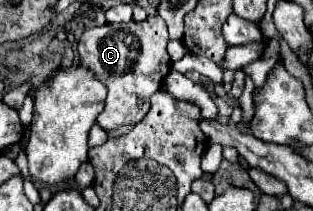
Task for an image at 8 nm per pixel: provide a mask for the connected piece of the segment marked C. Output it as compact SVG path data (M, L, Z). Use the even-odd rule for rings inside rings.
M148 16L144 22L132 20L128 24L122 22L88 28L80 36L80 66L94 72L94 76L108 90L104 110L98 116L98 124L104 130L114 130L122 124L136 124L146 116L150 108L150 96L162 86L166 74L170 72L170 56L166 52L166 44L166 22L158 16Z

